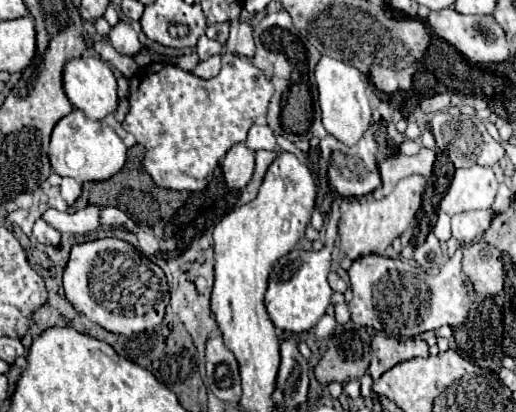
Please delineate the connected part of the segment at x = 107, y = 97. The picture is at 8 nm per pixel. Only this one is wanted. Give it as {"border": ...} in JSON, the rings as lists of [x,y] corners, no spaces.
{"border":[[[90,56],[90,58],[78,58],[78,60],[66,62],[64,72],[62,72],[62,88],[64,88],[64,94],[68,96],[70,104],[76,106],[78,110],[82,110],[92,120],[102,120],[104,116],[116,112],[116,106],[118,106],[116,78],[114,78],[110,66],[100,58]]]}

